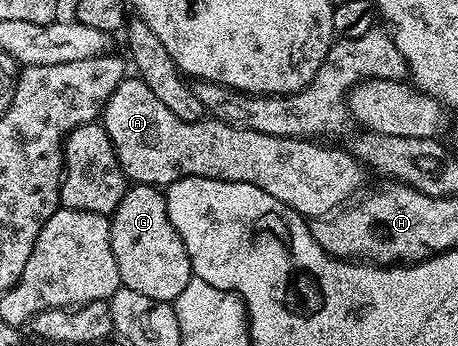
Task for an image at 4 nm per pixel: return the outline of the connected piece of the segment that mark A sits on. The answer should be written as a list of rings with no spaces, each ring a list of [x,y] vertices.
[[[126,78],[110,94],[102,113],[102,123],[116,151],[121,169],[129,181],[138,184],[167,186],[187,176],[250,182],[266,190],[266,194],[274,194],[278,202],[290,206],[299,216],[324,218],[347,205],[357,195],[355,192],[364,180],[365,169],[348,150],[343,152],[340,148],[323,148],[320,145],[323,143],[312,140],[291,140],[285,136],[271,136],[254,130],[235,128],[211,118],[198,122],[182,122],[178,114],[166,110],[166,106],[162,106],[158,98],[154,98],[154,90],[150,90],[150,86],[146,86],[139,78]]]

